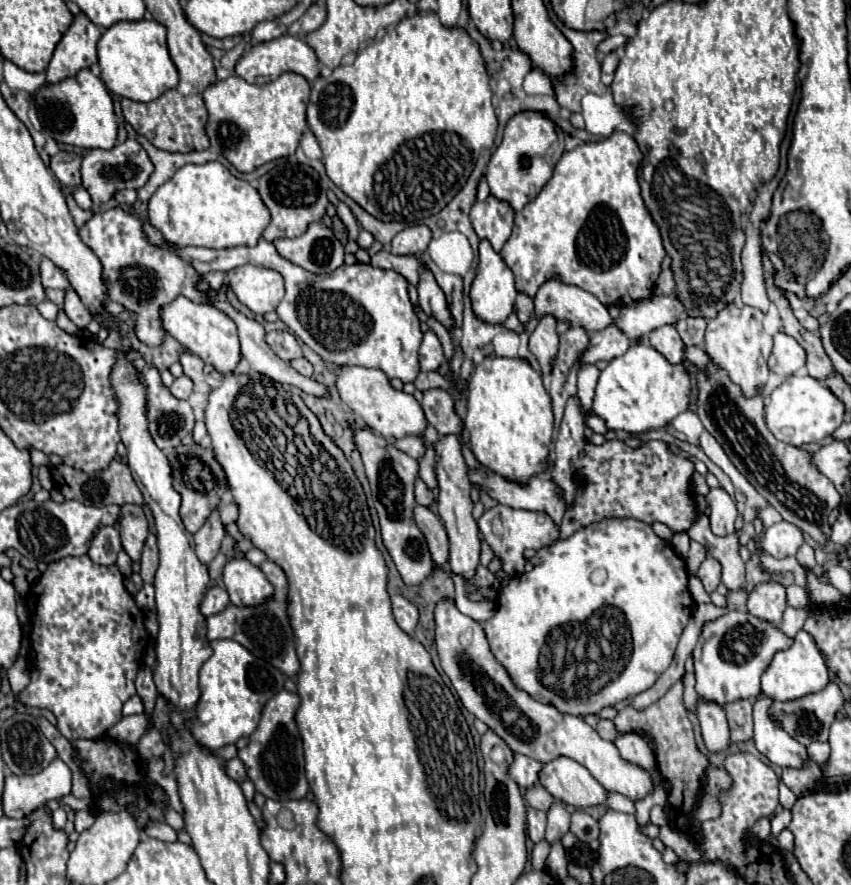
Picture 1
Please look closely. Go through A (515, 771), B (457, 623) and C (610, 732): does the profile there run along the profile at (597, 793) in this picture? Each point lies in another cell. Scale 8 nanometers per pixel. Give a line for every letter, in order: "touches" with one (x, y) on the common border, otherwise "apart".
A: touches (538, 772)
B: touches (579, 764)
C: apart

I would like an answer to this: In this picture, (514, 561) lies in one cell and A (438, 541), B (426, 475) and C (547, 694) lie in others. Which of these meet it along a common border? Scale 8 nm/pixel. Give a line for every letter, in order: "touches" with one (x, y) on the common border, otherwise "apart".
A: apart
B: apart
C: touches (547, 545)

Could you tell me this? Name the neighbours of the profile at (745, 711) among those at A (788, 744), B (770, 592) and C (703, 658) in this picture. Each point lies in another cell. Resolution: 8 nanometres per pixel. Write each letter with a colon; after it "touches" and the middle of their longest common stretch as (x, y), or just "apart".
A: touches (752, 719)
B: apart
C: touches (737, 700)

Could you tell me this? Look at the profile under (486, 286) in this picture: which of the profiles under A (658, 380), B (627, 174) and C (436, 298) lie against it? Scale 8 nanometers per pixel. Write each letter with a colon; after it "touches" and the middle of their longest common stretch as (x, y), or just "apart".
A: apart
B: touches (511, 270)
C: apart

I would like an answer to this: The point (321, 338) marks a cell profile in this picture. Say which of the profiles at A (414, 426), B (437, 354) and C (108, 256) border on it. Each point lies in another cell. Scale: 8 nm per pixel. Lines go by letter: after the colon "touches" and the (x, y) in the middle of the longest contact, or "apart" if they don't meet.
A: touches (367, 368)
B: touches (418, 352)
C: touches (195, 268)

